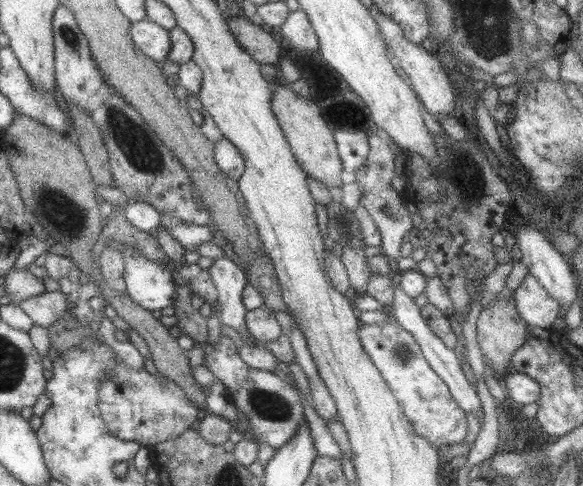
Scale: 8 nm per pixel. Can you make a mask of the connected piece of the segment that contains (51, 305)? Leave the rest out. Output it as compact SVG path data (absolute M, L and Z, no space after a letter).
M56 290L44 291L34 297L19 301L17 305L26 313L33 325L48 328L62 318L62 315L67 311L67 304L64 294Z

